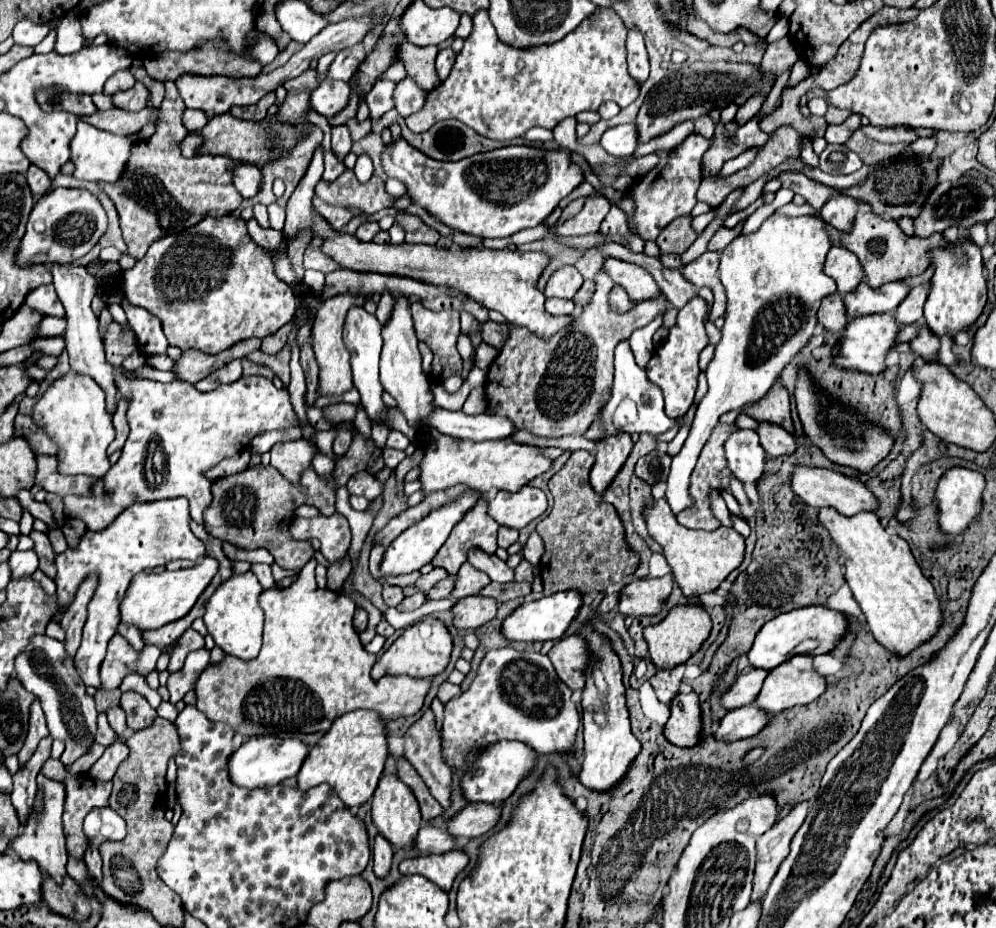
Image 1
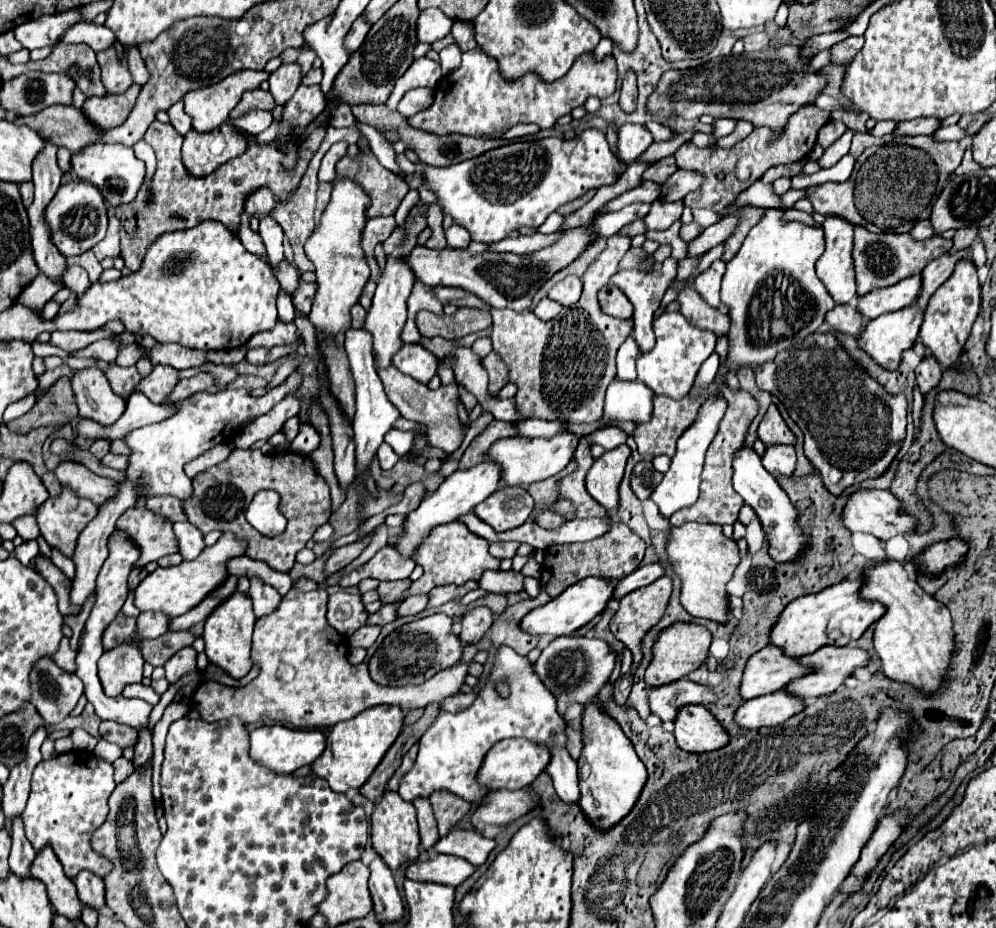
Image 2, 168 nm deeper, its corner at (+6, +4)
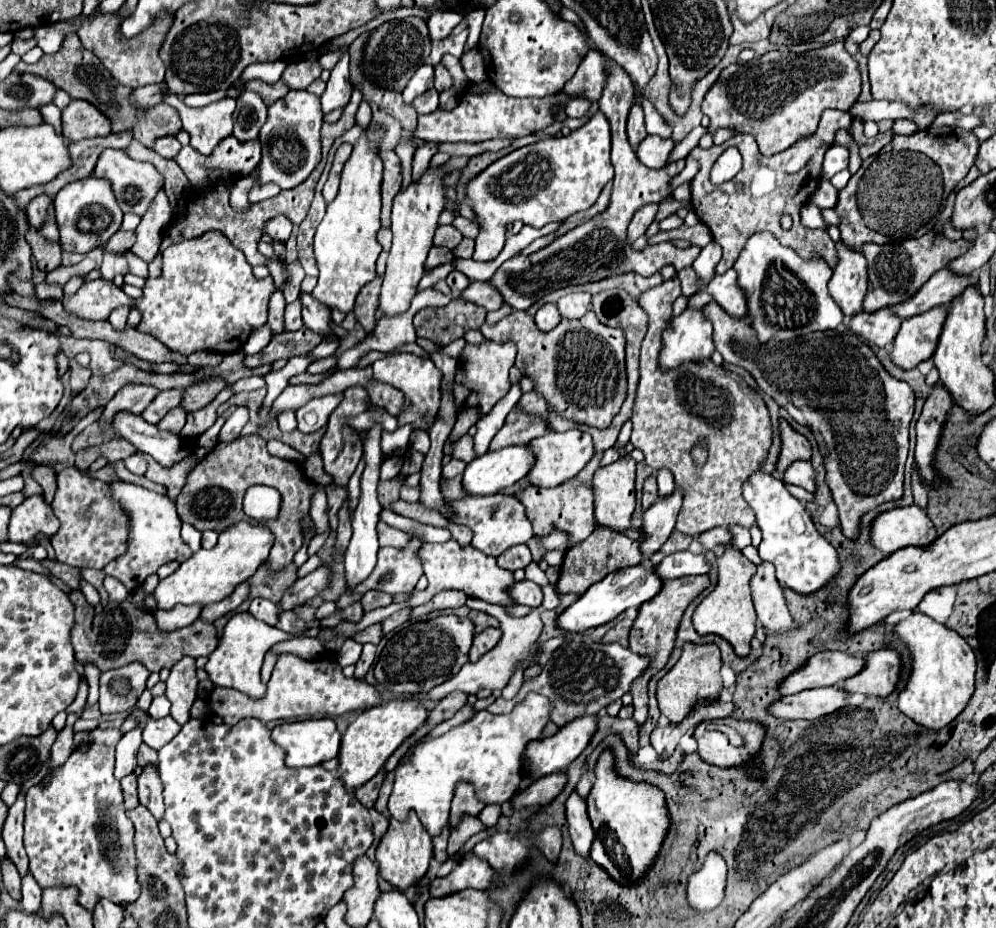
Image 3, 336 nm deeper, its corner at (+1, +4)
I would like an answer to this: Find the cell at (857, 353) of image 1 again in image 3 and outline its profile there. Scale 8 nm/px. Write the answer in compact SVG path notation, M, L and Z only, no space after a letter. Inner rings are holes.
M935 307L927 313L903 319L893 339L891 361L895 361L895 365L899 365L901 369L909 371L921 361L929 359L937 347L945 315L945 307Z

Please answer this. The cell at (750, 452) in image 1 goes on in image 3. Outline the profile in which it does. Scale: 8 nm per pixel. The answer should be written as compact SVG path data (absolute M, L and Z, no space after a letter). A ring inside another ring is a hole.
M763 471L753 473L743 483L743 497L755 511L757 525L763 531L759 557L775 565L779 583L805 595L827 585L831 577L839 571L837 551L825 537L819 535L819 531L811 521L811 515L795 497L791 497L783 481Z

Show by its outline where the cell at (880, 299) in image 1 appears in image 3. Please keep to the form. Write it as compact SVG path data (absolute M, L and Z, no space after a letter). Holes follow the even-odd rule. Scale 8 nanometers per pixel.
M941 269L931 275L931 279L919 289L919 293L915 293L915 297L911 297L911 301L903 301L899 305L889 305L889 309L891 309L891 313L895 313L901 319L913 317L913 315L925 313L933 307L947 305L967 285L977 285L977 277L975 275L957 277L949 269Z

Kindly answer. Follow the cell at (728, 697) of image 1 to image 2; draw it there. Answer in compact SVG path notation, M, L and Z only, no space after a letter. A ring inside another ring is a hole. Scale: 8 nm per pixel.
M766 647L750 657L740 685L742 699L754 699L784 689L790 681L812 673L814 667L800 663L800 657L788 657L778 647Z

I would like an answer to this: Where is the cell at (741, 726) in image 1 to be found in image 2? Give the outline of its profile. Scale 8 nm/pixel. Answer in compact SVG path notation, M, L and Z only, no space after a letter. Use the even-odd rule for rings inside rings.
M778 691L770 695L762 695L758 699L750 699L740 705L736 711L736 723L746 729L774 727L790 719L792 715L804 711L806 703L802 697L792 695L788 691Z

